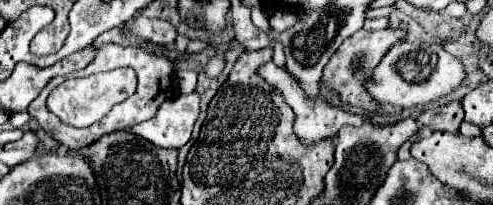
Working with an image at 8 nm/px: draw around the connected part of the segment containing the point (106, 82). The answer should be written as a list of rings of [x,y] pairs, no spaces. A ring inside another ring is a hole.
[[[112,69],[88,77],[66,79],[48,97],[48,109],[60,117],[62,123],[70,123],[76,128],[85,128],[100,121],[116,103],[124,101],[136,91],[136,75],[132,69]]]

